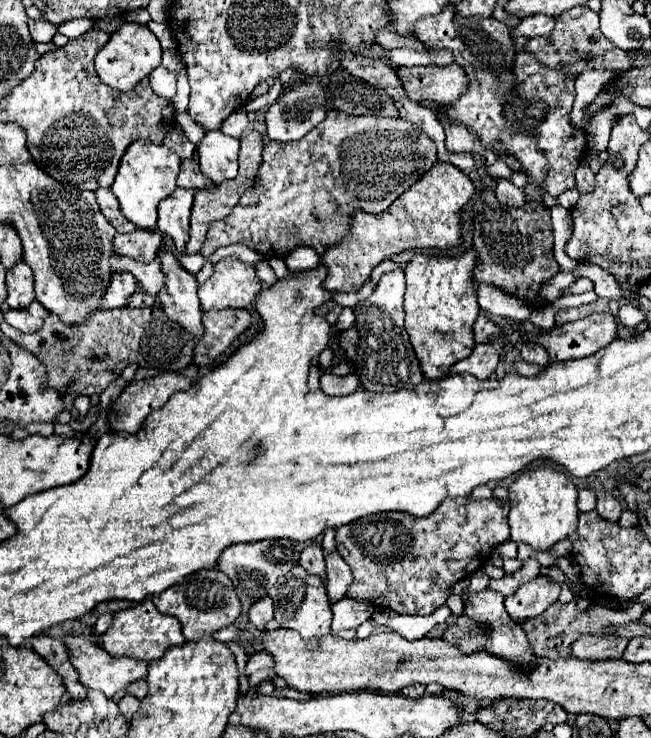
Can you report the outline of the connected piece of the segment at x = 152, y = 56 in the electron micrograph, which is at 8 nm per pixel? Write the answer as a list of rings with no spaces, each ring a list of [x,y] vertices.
[[[131,22],[117,28],[109,36],[109,42],[95,56],[95,70],[97,70],[99,78],[101,78],[101,82],[105,82],[107,86],[111,86],[115,90],[121,90],[121,92],[129,92],[131,88],[135,88],[159,64],[161,64],[159,40],[155,38],[155,34],[147,26],[131,24]]]

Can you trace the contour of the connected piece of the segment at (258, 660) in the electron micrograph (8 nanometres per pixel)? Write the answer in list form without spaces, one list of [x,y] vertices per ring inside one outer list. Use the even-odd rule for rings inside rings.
[[[255,652],[249,662],[247,662],[247,668],[245,668],[244,675],[249,677],[255,670],[271,670],[271,656],[267,652]]]

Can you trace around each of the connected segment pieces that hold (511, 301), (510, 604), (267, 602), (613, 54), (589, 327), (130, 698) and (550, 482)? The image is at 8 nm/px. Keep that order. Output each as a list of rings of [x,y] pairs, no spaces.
[[[473,280],[475,288],[477,288],[477,296],[479,296],[479,306],[483,310],[487,310],[489,314],[497,314],[497,316],[509,316],[513,320],[527,320],[531,310],[529,306],[519,300],[519,298],[513,298],[505,292],[501,292],[499,288],[491,286],[491,284],[485,284],[485,282],[479,282],[479,280]]]
[[[537,576],[531,582],[519,586],[519,590],[505,598],[505,608],[513,620],[525,622],[539,616],[553,602],[557,602],[561,586],[547,576]]]
[[[269,596],[257,600],[249,610],[249,620],[255,624],[257,630],[265,630],[265,624],[273,620],[273,600]]]
[[[575,6],[567,12],[563,12],[557,18],[557,24],[551,32],[551,36],[537,36],[531,38],[525,44],[525,50],[533,52],[539,62],[547,66],[567,64],[575,76],[579,76],[585,68],[617,68],[617,70],[629,70],[629,52],[615,48],[599,30],[599,16],[588,6]]]
[[[609,312],[591,314],[555,328],[549,334],[535,336],[533,340],[547,348],[551,362],[571,360],[595,354],[617,338],[617,320]]]
[[[125,694],[119,700],[119,708],[121,708],[121,714],[125,716],[125,720],[131,720],[133,714],[139,710],[139,700],[133,694]]]
[[[537,468],[525,472],[509,486],[509,528],[513,542],[529,544],[533,550],[551,550],[559,540],[571,536],[577,528],[577,488],[571,476],[551,468]]]

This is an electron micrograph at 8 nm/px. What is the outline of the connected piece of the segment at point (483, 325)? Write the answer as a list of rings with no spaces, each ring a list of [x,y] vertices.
[[[481,314],[473,326],[473,332],[475,332],[475,342],[481,344],[481,342],[491,342],[491,336],[495,336],[499,330],[485,314]]]

